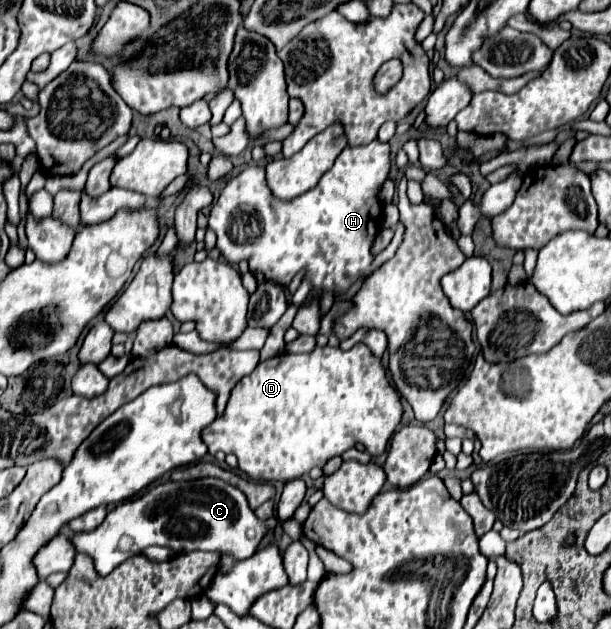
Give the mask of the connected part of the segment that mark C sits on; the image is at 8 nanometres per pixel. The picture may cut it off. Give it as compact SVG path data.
M200 478L190 482L164 482L152 490L148 490L144 496L124 502L118 508L114 508L100 528L88 532L88 534L74 534L72 544L76 546L76 552L90 554L100 570L112 570L132 554L138 554L146 546L146 526L142 522L148 522L148 546L166 546L174 552L190 552L190 550L218 550L224 554L236 556L236 560L244 560L252 556L264 536L266 530L276 527L279 522L276 516L262 521L256 518L256 514L250 510L246 496L232 484L220 480L220 478Z

